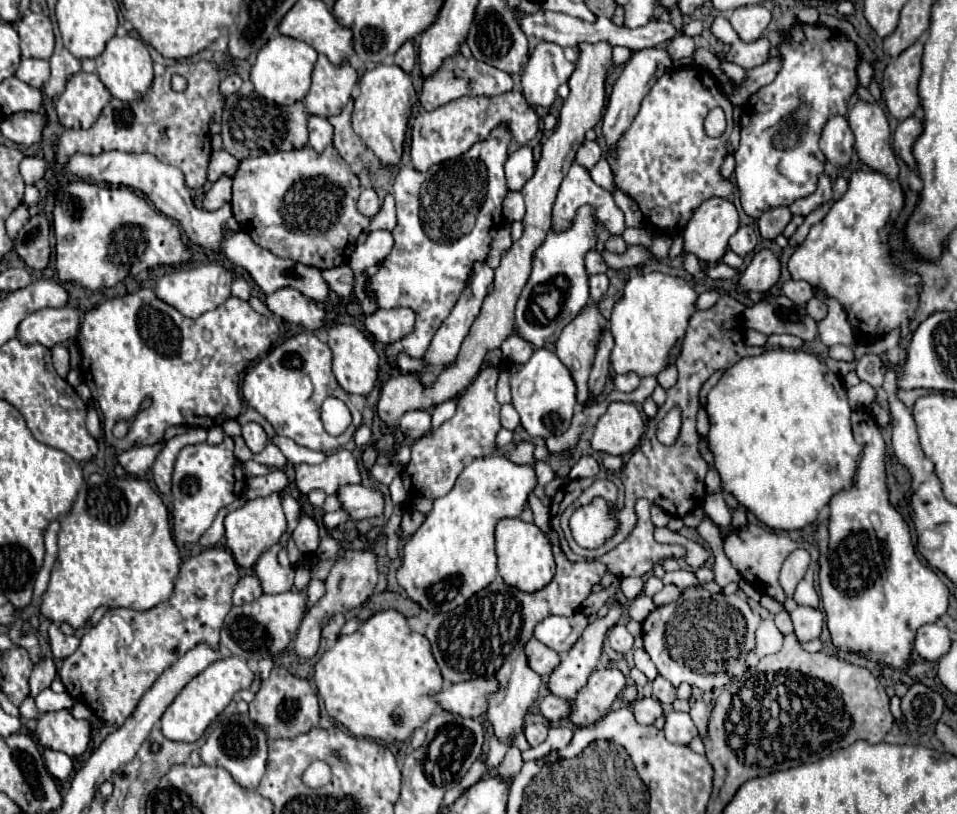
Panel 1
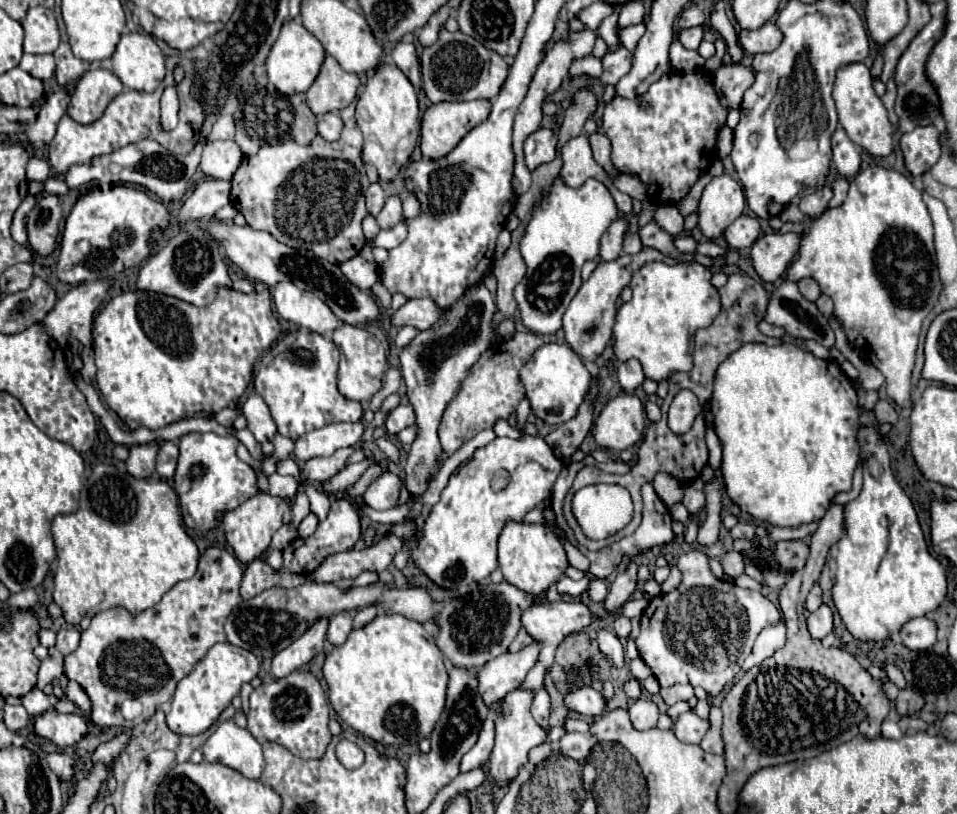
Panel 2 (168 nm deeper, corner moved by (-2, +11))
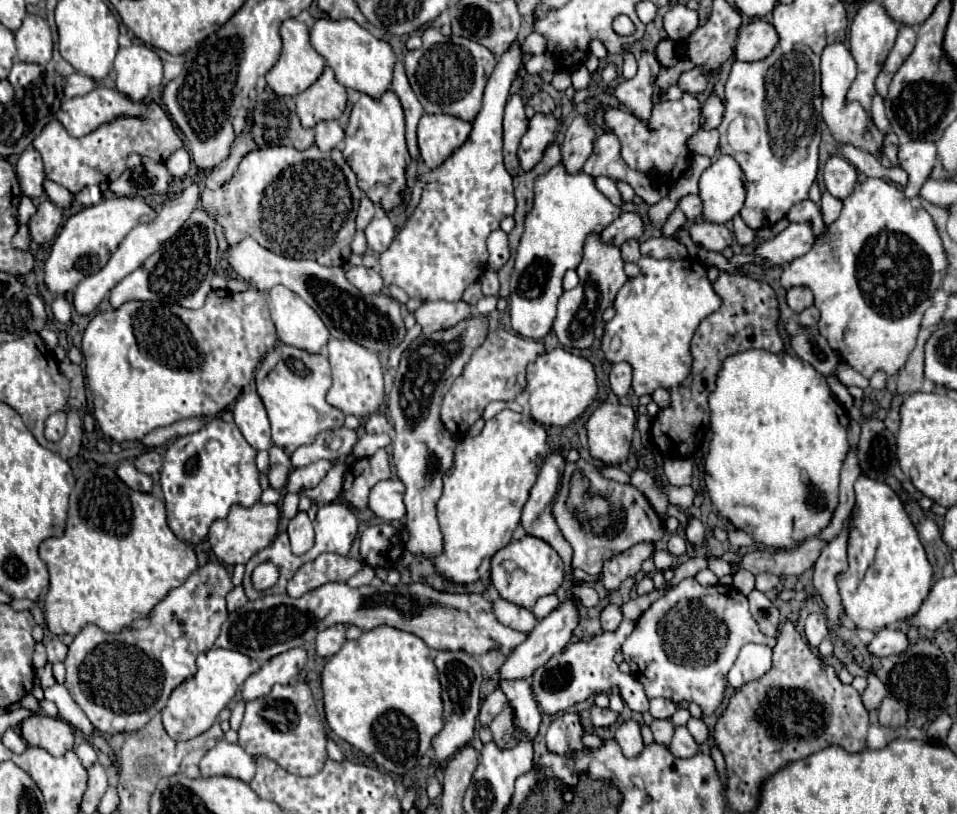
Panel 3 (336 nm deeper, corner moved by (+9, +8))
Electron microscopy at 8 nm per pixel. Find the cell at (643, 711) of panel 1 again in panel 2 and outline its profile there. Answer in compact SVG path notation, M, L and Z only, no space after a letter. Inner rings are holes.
M637 700L629 706L629 716L637 730L651 730L657 726L659 710L651 700Z

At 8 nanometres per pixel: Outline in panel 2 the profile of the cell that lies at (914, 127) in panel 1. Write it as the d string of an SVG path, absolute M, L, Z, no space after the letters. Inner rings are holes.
M935 126L915 128L901 136L901 150L905 156L905 166L913 178L923 176L941 158L941 132Z

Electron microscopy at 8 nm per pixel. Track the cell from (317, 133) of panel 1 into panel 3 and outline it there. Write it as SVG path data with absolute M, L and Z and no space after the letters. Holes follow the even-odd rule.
M320 121L316 127L316 145L320 151L334 149L344 139L344 129L338 121Z

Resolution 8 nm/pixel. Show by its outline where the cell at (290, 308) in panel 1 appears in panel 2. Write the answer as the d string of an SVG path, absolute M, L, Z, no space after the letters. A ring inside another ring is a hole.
M279 282L271 294L277 314L303 330L331 336L333 330L341 324L327 308L327 304L323 304L323 300L319 300L313 292L297 288L291 282Z

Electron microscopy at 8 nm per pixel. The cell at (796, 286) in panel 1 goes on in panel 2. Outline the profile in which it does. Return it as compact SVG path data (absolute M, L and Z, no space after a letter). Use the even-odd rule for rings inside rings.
M807 278L807 280L799 280L797 284L799 284L799 292L803 298L815 302L821 296L821 288L819 288L819 284L815 284L815 280Z

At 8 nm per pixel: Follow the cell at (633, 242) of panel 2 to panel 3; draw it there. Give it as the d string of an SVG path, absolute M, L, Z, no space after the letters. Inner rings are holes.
M630 239L628 243L624 243L624 245L620 247L620 251L622 251L622 259L624 259L624 261L634 261L634 263L638 263L640 251L638 251L638 241L636 241L636 239Z

